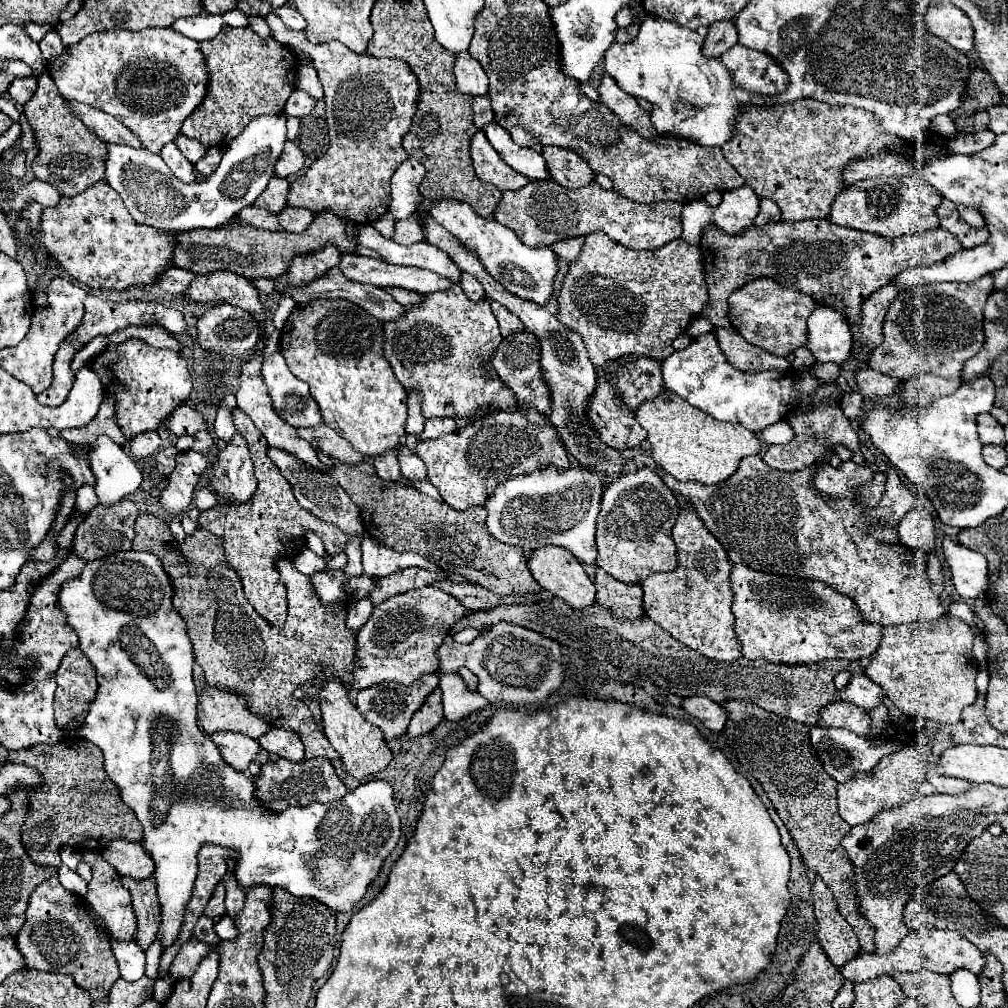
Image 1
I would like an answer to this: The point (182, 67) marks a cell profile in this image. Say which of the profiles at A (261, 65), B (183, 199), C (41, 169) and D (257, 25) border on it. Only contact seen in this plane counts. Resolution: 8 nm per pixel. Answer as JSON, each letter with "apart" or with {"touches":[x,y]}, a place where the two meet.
{"A":{"touches":[205,86]},"B":{"touches":[160,149]},"C":{"touches":[55,84]},"D":"apart"}

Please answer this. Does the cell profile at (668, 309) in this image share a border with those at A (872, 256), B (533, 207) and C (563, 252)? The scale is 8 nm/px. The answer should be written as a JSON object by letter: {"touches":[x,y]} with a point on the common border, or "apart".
{"A":{"touches":[704,279]},"B":{"touches":[628,246]},"C":{"touches":[580,251]}}

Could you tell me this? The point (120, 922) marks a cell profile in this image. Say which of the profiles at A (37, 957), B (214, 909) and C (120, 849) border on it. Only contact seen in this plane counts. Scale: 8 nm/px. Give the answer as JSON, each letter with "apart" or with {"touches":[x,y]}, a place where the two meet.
{"A":{"touches":[98,916]},"B":"apart","C":{"touches":[112,866]}}

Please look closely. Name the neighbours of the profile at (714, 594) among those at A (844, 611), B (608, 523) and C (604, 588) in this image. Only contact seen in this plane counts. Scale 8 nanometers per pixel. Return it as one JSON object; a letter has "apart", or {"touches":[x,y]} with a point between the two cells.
{"A":{"touches":[734,614]},"B":{"touches":[676,552]},"C":{"touches":[642,601]}}

